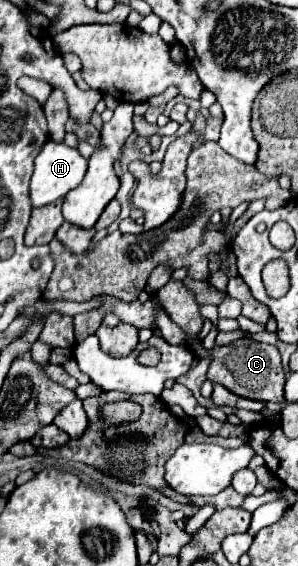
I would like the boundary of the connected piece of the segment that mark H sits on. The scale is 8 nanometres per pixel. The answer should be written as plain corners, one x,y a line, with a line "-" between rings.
48,140
36,156
30,180
32,206
46,206
64,198
82,182
86,168
88,162
76,148
68,148
64,142
56,144

